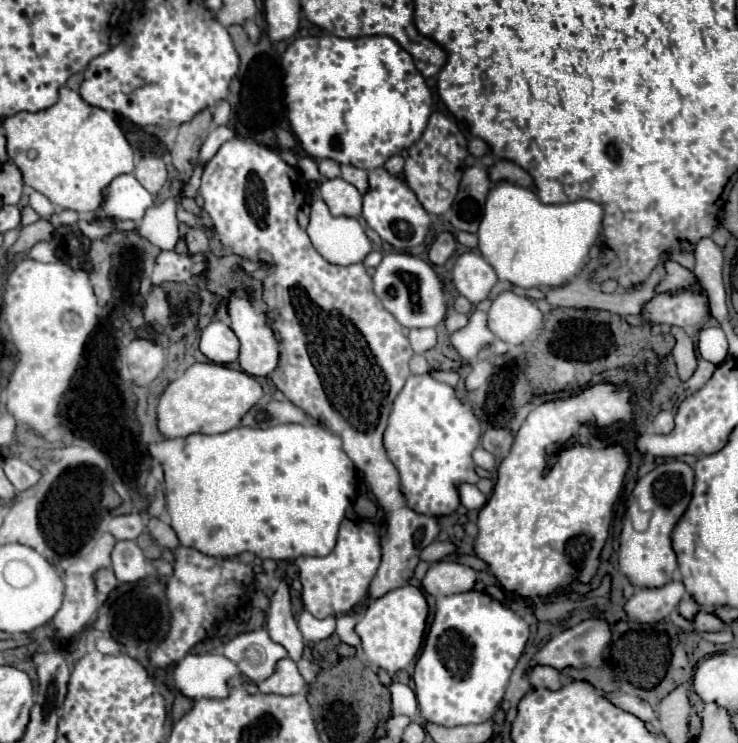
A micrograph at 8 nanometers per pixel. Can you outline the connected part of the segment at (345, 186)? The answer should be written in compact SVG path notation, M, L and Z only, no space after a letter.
M342 178L324 180L320 186L320 198L326 202L332 216L358 218L362 214L360 192Z

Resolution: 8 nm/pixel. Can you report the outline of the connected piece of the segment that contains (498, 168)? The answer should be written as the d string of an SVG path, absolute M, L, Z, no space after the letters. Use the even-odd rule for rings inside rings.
M498 160L490 170L488 176L492 182L496 180L512 180L512 184L520 184L522 188L532 188L532 178L526 170L522 170L520 166L516 166L514 162L508 160Z

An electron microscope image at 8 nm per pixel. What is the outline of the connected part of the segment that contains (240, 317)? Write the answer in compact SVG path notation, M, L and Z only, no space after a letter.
M230 296L228 298L230 306L228 306L228 314L230 314L230 328L236 332L238 340L240 340L240 366L246 374L250 376L270 376L278 364L278 342L276 336L272 332L272 328L266 322L266 314L264 312L256 312L250 298L238 298L238 296Z

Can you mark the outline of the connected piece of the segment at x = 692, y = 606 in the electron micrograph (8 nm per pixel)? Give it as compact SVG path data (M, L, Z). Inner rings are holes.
M686 596L686 598L680 602L680 614L682 614L684 618L688 618L688 620L692 620L698 610L700 610L700 606L698 606L690 596Z

